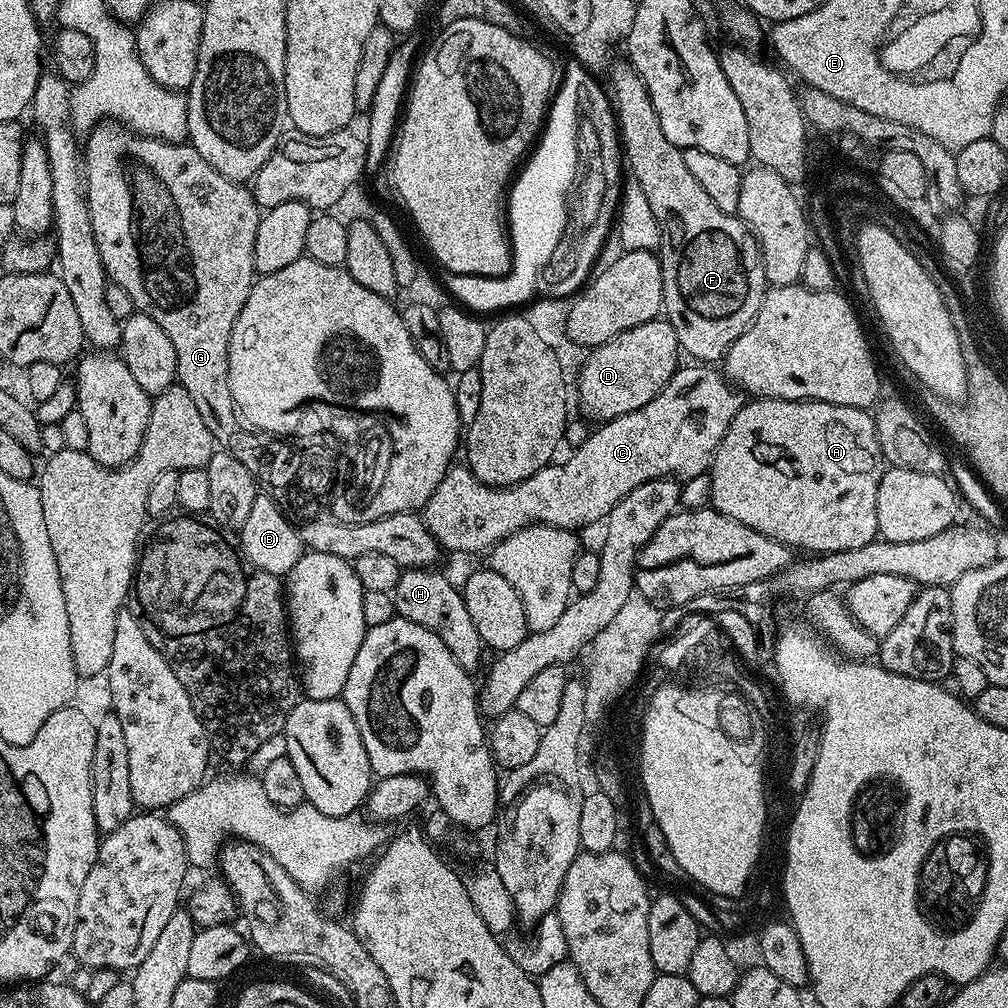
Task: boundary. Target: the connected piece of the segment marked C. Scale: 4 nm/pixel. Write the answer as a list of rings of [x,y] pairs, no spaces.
[[[685,366],[677,367],[676,373],[670,378],[670,382],[666,382],[666,386],[657,396],[650,402],[646,402],[646,406],[642,406],[638,410],[634,410],[630,414],[622,414],[613,420],[603,421],[599,425],[597,432],[594,430],[588,432],[586,442],[582,446],[571,449],[569,460],[553,462],[547,464],[542,470],[538,470],[538,474],[534,474],[530,478],[526,478],[520,484],[512,484],[509,488],[490,488],[487,484],[483,484],[480,480],[474,478],[474,474],[467,468],[467,466],[453,466],[448,469],[448,473],[442,478],[442,482],[438,482],[438,486],[434,490],[434,494],[429,498],[428,503],[422,509],[422,519],[424,525],[427,526],[428,532],[434,539],[439,542],[441,549],[452,552],[484,552],[487,553],[495,544],[502,542],[511,532],[517,532],[518,529],[526,527],[527,524],[549,524],[555,528],[571,528],[573,530],[581,530],[587,524],[598,525],[608,517],[614,506],[625,498],[636,486],[642,483],[650,482],[652,479],[662,479],[664,477],[673,477],[677,481],[683,482],[694,478],[695,476],[703,476],[712,467],[712,459],[716,453],[716,448],[722,442],[722,438],[726,434],[726,430],[730,426],[730,422],[734,422],[734,414],[738,414],[740,407],[745,404],[746,400],[743,395],[730,383],[723,371],[714,369],[712,366],[692,366],[696,368],[684,368]]]

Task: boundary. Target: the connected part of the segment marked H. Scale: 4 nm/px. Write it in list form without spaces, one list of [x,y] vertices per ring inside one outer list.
[[[435,567],[406,568],[401,571],[398,582],[391,592],[397,617],[418,622],[418,626],[426,626],[430,634],[438,634],[438,638],[442,638],[443,644],[446,645],[446,650],[454,654],[458,666],[462,666],[470,674],[475,673],[480,659],[486,655],[484,643],[474,627],[474,621],[466,611],[466,602],[461,589],[457,585],[455,588],[442,573],[436,571]]]

